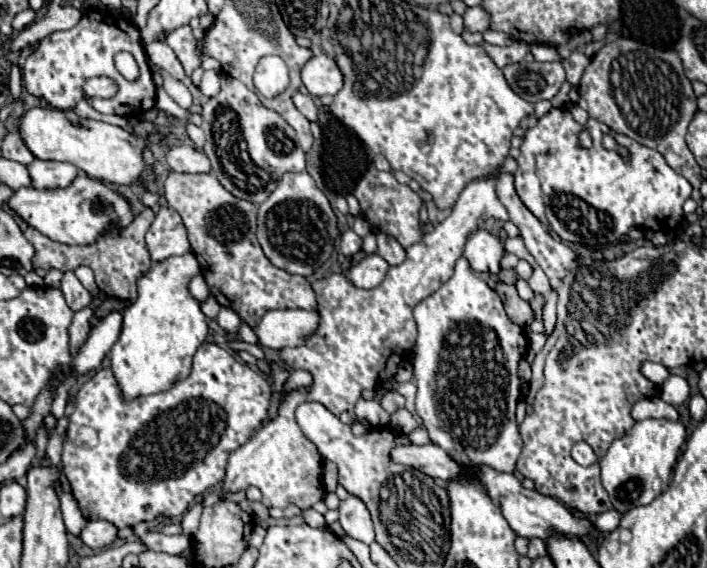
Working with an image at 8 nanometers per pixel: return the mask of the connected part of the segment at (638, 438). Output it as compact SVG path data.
M642 420L642 422L636 422L636 426L624 438L614 440L602 458L598 459L592 448L583 441L574 444L571 456L583 466L600 464L602 486L606 488L614 510L618 510L620 514L626 514L636 506L650 504L656 496L668 490L670 474L684 442L686 442L686 428L682 422Z

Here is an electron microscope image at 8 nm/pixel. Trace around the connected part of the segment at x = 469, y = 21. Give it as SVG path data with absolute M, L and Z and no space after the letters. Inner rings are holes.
M482 6L476 8L468 8L464 14L464 26L466 32L486 32L490 28L490 16L486 14L486 10L482 10Z

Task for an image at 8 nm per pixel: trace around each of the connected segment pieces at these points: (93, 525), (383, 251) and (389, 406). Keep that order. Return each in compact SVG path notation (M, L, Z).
M90 520L86 524L86 528L80 534L82 542L94 550L102 550L112 546L118 540L118 528L110 526L110 522L102 522L102 520Z
M376 232L376 240L378 240L378 254L390 264L390 266L396 266L396 264L402 264L404 258L406 258L406 252L404 248L398 244L396 238L388 236L388 234L382 234L382 232Z
M390 390L384 398L382 398L382 408L388 412L388 414L392 414L392 412L396 412L398 408L402 408L404 406L404 396L402 394L398 394L396 390Z

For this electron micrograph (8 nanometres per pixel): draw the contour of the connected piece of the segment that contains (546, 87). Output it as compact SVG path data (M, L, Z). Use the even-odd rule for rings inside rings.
M516 62L504 68L504 76L508 86L526 102L552 100L562 82L566 80L566 72L560 62Z

